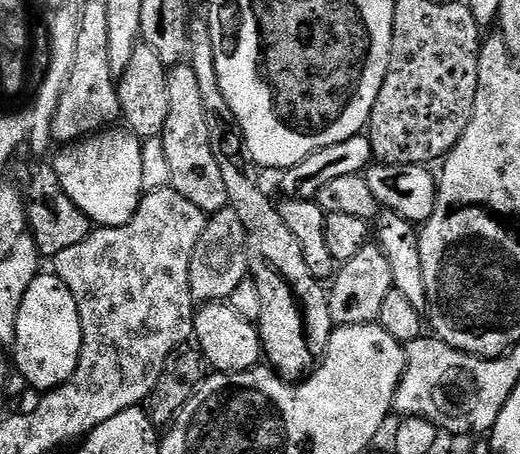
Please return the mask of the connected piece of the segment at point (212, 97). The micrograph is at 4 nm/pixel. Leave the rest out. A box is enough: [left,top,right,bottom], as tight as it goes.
[187,18,335,381]

